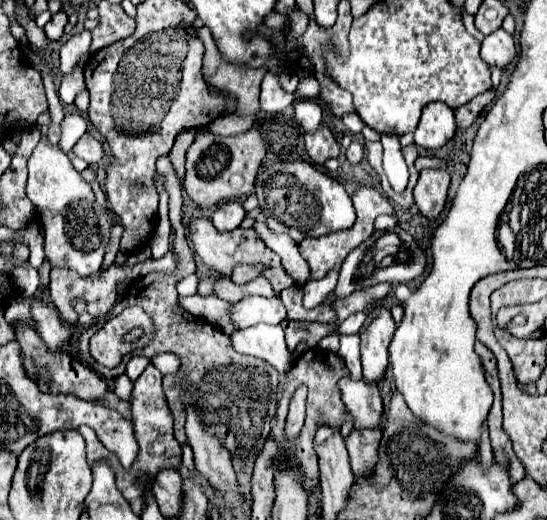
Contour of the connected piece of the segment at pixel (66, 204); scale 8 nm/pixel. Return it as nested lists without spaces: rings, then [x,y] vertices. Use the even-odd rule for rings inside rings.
[[[49,112],[41,114],[37,120],[37,128],[41,128],[43,138],[29,158],[27,180],[27,196],[39,212],[45,240],[45,260],[49,260],[53,268],[69,268],[79,276],[91,276],[101,268],[105,246],[109,242],[109,228],[115,224],[117,216],[105,214],[103,208],[99,208],[89,184],[73,168],[71,160],[59,150],[59,146],[47,144],[47,126]]]

